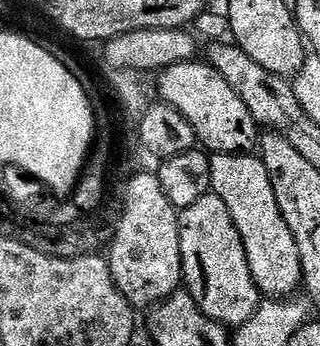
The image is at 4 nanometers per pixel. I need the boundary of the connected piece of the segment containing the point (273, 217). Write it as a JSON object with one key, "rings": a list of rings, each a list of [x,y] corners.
{"rings":[[[222,152],[214,155],[209,161],[208,183],[213,183],[212,195],[223,198],[231,218],[235,222],[235,230],[239,230],[239,238],[243,250],[247,254],[247,266],[251,270],[253,280],[267,282],[267,270],[275,276],[275,296],[283,296],[295,284],[300,285],[301,255],[299,246],[279,210],[279,202],[275,198],[275,190],[271,186],[271,178],[267,174],[267,166],[256,155]]]}

